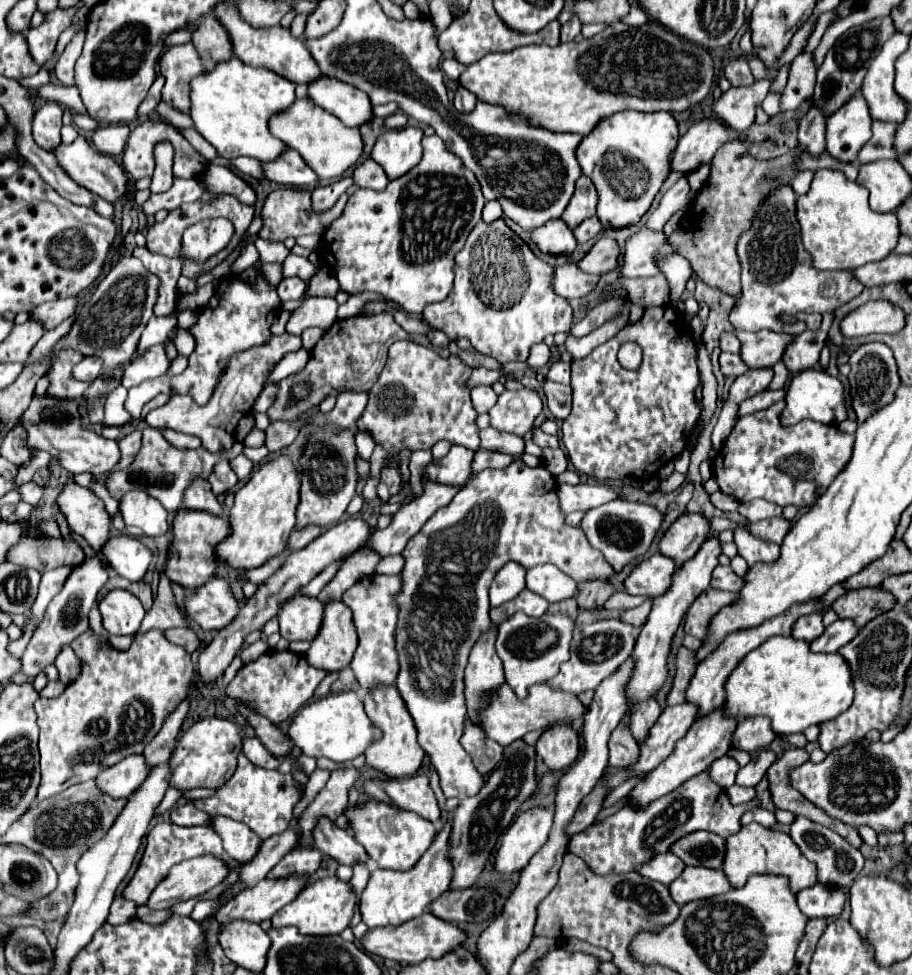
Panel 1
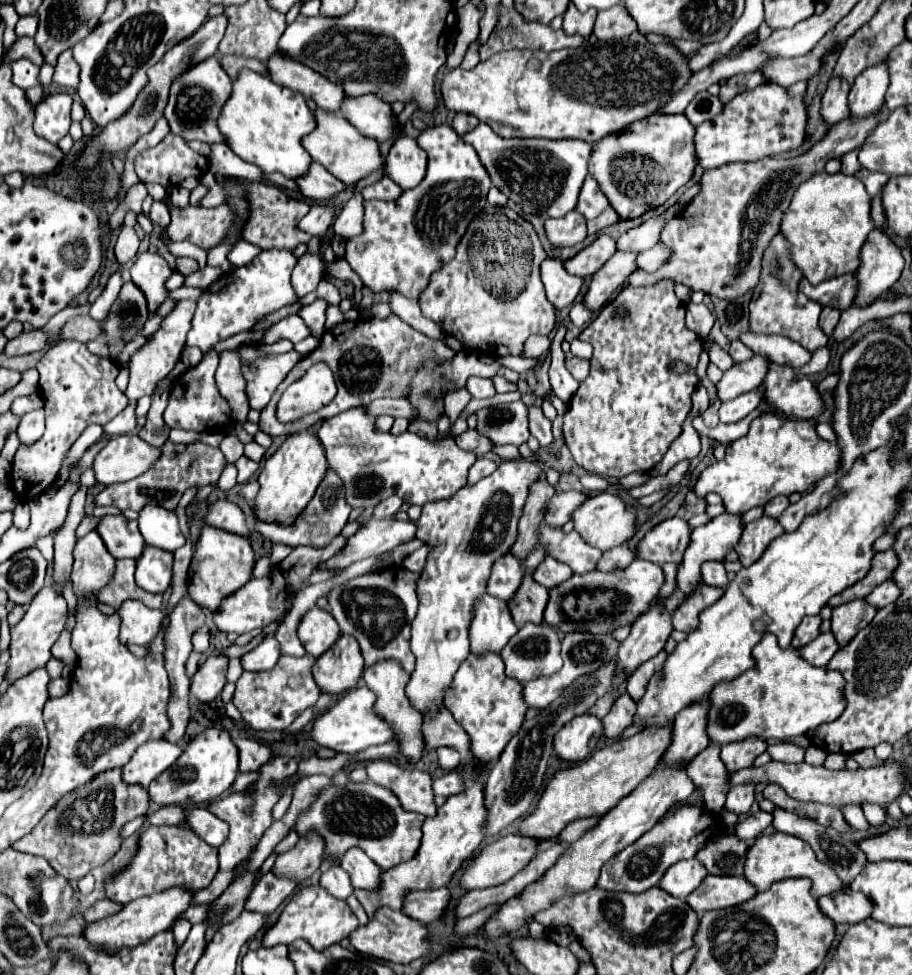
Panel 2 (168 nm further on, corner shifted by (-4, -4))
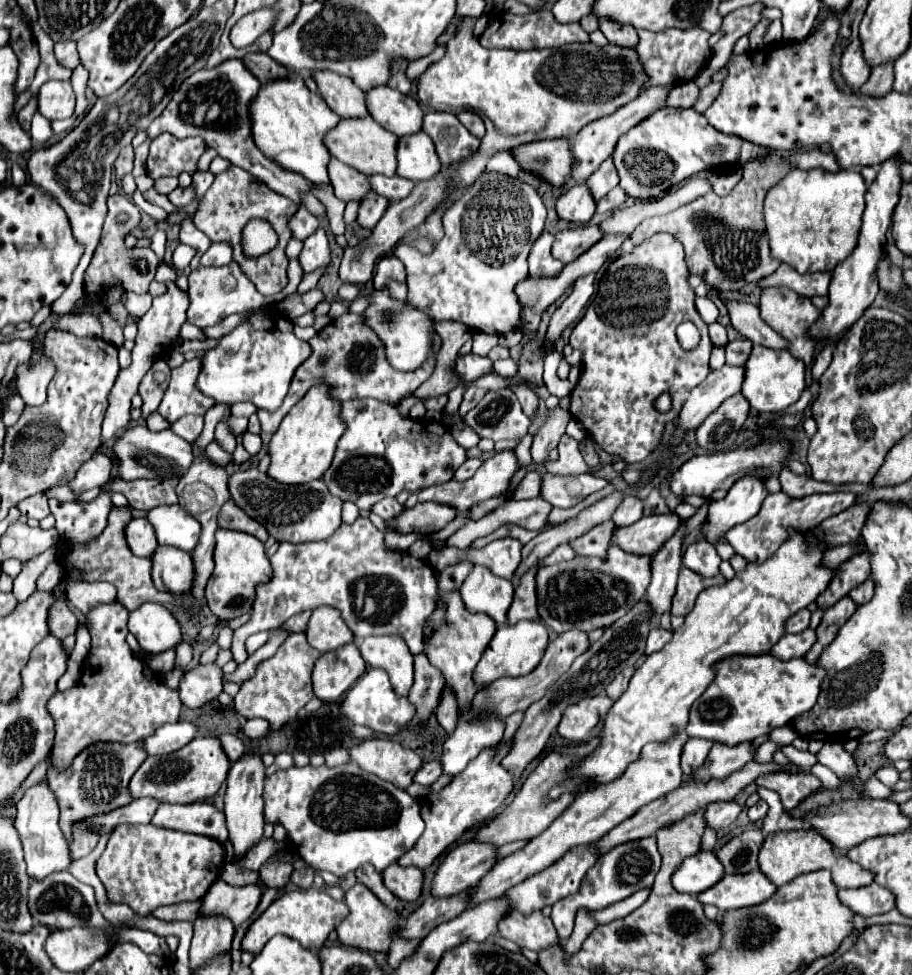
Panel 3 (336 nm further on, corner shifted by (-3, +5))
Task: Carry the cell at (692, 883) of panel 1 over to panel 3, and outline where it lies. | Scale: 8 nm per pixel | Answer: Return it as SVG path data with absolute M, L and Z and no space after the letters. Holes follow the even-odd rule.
M751 871L743 875L723 875L713 887L701 891L697 899L703 905L715 905L721 911L739 909L749 905L759 905L773 895L777 887L767 881L761 871Z

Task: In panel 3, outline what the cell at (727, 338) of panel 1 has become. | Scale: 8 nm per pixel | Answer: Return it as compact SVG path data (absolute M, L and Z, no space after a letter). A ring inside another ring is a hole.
M735 339L729 341L725 347L727 353L727 365L745 365L749 359L749 353L753 349L753 343L749 339Z

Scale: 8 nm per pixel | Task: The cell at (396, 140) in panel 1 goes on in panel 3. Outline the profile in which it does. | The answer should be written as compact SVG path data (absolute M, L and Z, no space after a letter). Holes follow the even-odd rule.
M419 131L413 135L399 137L397 175L417 183L417 181L435 177L439 173L439 169L441 169L441 165L439 165L433 141L427 133Z

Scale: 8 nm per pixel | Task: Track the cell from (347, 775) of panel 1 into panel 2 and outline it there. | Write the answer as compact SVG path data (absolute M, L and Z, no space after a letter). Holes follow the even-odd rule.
M314 832L306 834L298 840L296 848L292 848L290 852L276 858L272 872L276 876L284 876L284 878L290 878L300 884L320 868L322 852L324 852L322 838Z

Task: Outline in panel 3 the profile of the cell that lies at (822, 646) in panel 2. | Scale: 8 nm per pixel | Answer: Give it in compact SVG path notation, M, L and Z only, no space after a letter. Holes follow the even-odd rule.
M805 629L803 633L781 637L781 641L771 649L771 653L781 659L805 657L815 641L817 641L817 633L813 629Z

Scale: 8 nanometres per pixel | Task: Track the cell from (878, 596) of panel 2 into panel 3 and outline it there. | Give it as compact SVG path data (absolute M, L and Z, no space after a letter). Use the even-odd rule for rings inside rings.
M867 579L865 583L861 583L859 587L855 587L849 597L857 603L857 605L863 605L863 603L869 603L875 595L875 581L873 579Z

